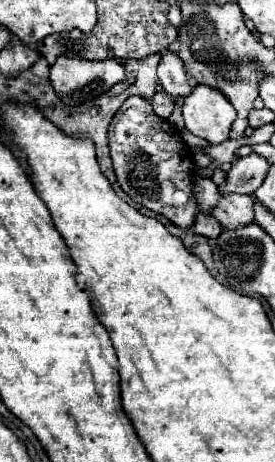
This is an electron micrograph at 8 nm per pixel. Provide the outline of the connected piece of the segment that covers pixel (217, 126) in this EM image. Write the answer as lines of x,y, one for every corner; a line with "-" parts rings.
196,85
182,107
184,125
190,133
218,145
228,139
230,125
236,119
234,105
218,89

